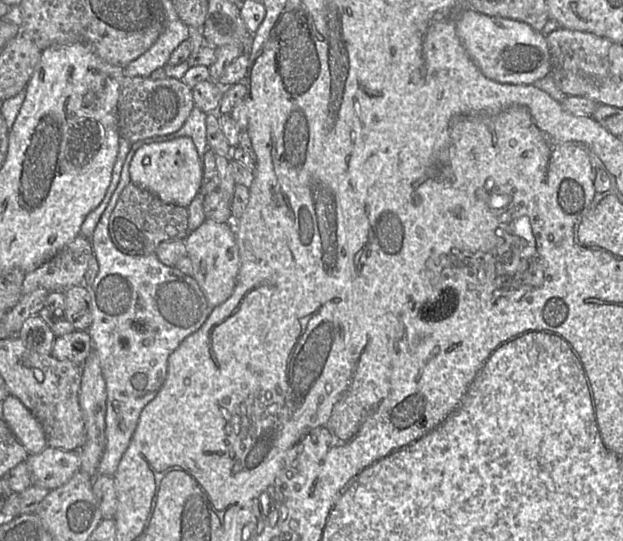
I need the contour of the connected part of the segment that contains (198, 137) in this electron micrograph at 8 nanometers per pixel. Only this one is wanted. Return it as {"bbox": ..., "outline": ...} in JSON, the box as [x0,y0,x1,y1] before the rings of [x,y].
{"bbox":[144,106,209,165],"outline":[[[195,106],[192,109],[187,120],[185,121],[184,125],[178,131],[168,135],[164,135],[164,137],[157,136],[157,138],[155,139],[149,139],[144,142],[147,142],[147,144],[151,144],[169,141],[183,136],[190,137],[196,146],[202,165],[204,155],[209,149],[206,137],[206,117],[207,114]]]}

